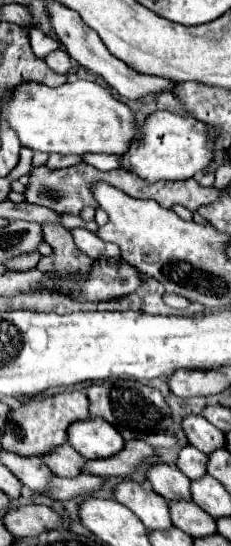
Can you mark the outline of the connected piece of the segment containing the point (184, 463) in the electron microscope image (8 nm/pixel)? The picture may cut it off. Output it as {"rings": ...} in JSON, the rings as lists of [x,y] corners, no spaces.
{"rings":[[[183,446],[177,454],[177,468],[191,480],[205,476],[205,454],[193,446]]]}

